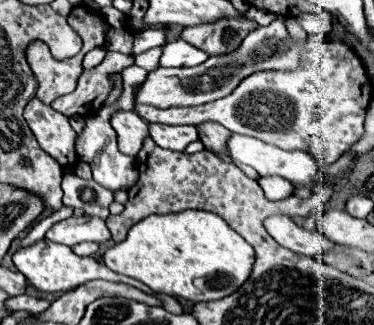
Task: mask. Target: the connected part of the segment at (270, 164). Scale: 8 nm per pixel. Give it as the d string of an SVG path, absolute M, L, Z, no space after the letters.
M233 134L231 140L229 140L229 152L231 152L231 162L235 164L247 164L251 168L255 168L261 176L283 176L299 186L313 186L321 180L321 164L319 160L311 154L311 152L305 152L305 150L281 150L277 146L271 146L271 144L265 144L257 138L251 138L251 136L239 136L239 134Z

